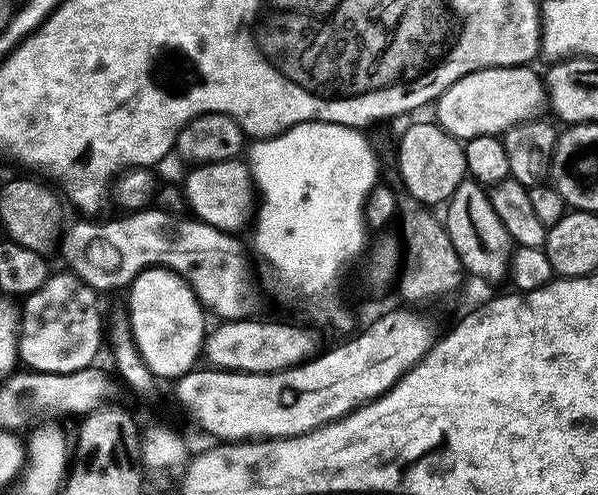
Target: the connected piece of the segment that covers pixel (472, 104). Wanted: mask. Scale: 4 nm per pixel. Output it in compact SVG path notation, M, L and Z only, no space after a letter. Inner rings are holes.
M532 67L484 68L459 78L450 88L438 96L436 123L444 132L450 132L464 142L476 136L495 136L504 133L513 124L519 124L538 115L537 107L546 101L543 80L532 72Z

